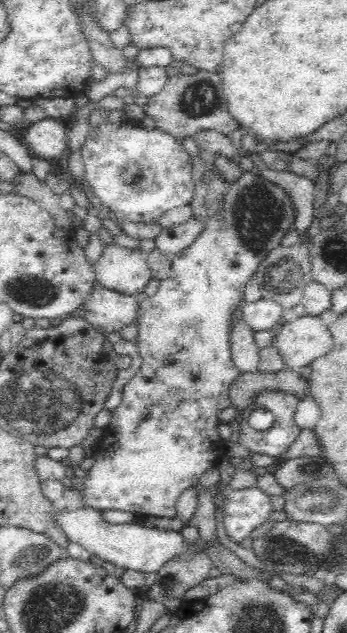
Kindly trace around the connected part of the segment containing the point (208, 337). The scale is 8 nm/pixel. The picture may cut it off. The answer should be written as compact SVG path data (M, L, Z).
M243 170L242 176L237 178L235 182L227 184L228 188L216 202L219 206L219 212L216 215L209 215L209 218L204 222L202 231L197 238L191 242L183 252L169 257L172 269L164 279L160 280L159 287L154 295L139 302L139 314L135 321L138 326L138 338L134 344L138 347L138 353L142 358L142 364L138 371L130 378L130 382L124 386L122 390L122 400L120 404L111 411L110 422L108 428L105 429L101 441L98 441L93 447L96 454L96 462L90 468L87 477L83 480L84 491L81 497L86 506L91 506L96 510L121 510L130 512L134 516L154 516L160 518L175 518L176 517L176 501L178 497L186 490L190 489L200 480L200 476L219 465L220 461L225 458L226 445L218 434L218 426L221 421L218 416L226 408L233 406L230 392L231 384L235 382L241 373L231 359L231 334L232 324L234 324L234 316L236 310L243 310L242 306L245 302L243 294L246 285L262 263L274 248L281 246L283 238L294 228L294 220L296 220L296 207L292 203L290 196L286 194L284 189L270 182L270 180L261 180L261 177L254 175L252 170Z

